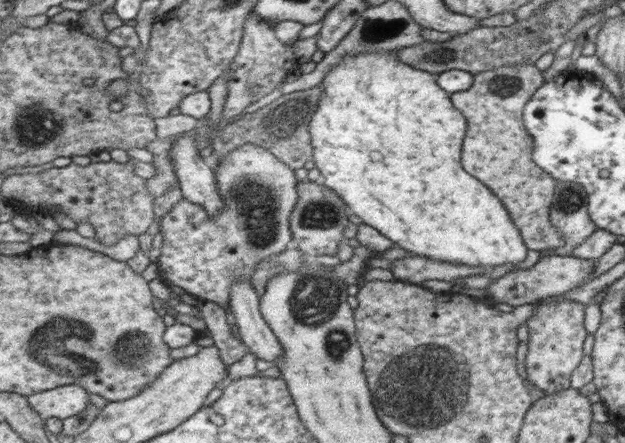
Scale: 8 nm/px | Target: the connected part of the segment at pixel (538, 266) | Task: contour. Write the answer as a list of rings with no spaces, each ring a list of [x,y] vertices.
[[[571,254],[546,255],[538,259],[528,269],[514,269],[501,276],[496,282],[490,283],[486,288],[459,287],[455,291],[473,298],[479,296],[493,298],[496,302],[504,302],[517,307],[523,304],[532,304],[548,297],[558,297],[562,293],[568,293],[580,285],[584,285],[589,280],[590,273],[594,271],[594,265],[596,265],[596,260],[584,260],[584,258],[576,258]]]

